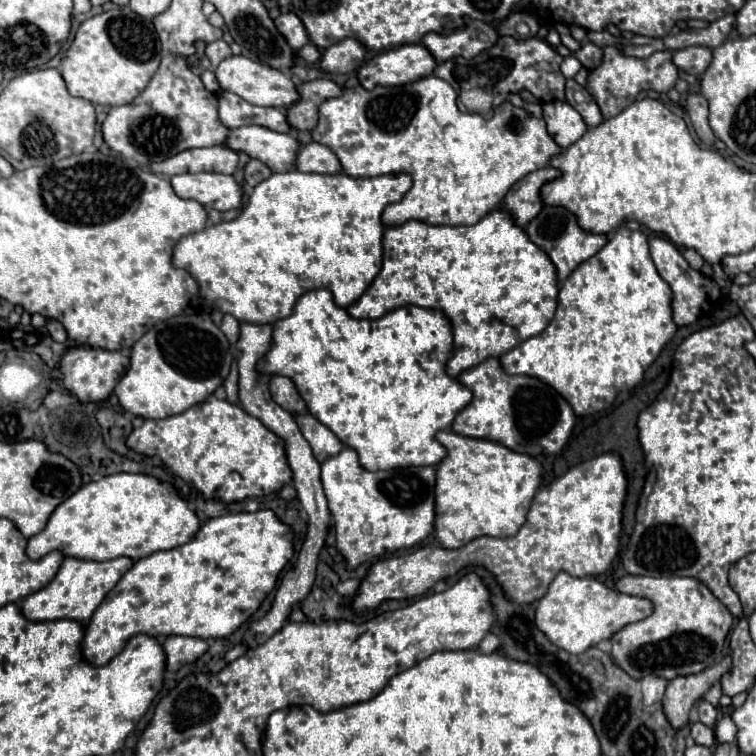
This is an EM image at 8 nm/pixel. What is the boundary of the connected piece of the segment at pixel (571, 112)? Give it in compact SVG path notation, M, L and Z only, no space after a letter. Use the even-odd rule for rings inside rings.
M561 101L545 103L543 105L543 119L547 123L549 135L563 149L573 145L587 131L583 117L569 103L561 103Z

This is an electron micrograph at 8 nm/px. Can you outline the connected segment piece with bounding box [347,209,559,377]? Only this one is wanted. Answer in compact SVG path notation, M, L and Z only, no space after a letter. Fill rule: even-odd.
M493 209L491 213L487 213L479 223L475 225L429 225L423 221L407 221L401 225L391 225L387 227L385 235L383 235L383 267L379 271L379 275L375 277L375 281L371 283L371 287L353 303L347 307L349 315L357 317L357 319L377 319L381 315L385 315L387 311L393 311L401 305L421 305L421 307L431 307L431 309L439 309L445 311L445 315L451 319L453 323L453 337L455 337L455 349L453 349L453 359L447 363L447 373L451 377L459 377L465 369L489 359L489 357L501 357L505 355L509 349L517 347L521 341L541 333L547 323L553 319L553 313L557 309L557 293L559 293L559 281L557 281L557 269L553 269L553 261L549 261L549 257L545 257L545 253L541 253L541 249L537 249L537 245L533 245L529 241L529 235L525 233L523 227L519 227L513 219L511 213L507 213L505 209Z

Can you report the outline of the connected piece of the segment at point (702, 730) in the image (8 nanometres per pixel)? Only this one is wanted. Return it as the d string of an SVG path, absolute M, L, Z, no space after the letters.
M693 723L691 725L691 737L693 737L695 743L705 745L705 747L713 747L717 743L713 729L707 727L707 725L703 725L703 723Z

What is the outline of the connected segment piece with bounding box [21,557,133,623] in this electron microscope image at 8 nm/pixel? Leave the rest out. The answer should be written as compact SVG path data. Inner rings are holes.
M65 557L61 569L57 571L55 579L43 587L37 593L31 593L23 605L21 611L31 621L55 621L55 619L73 619L79 623L89 623L93 611L99 607L99 603L105 599L105 595L117 585L117 581L127 573L133 565L133 559L129 557L117 557L111 561L85 561L75 557Z

